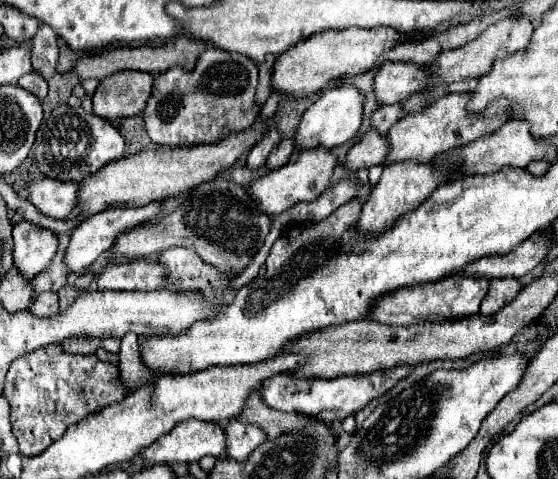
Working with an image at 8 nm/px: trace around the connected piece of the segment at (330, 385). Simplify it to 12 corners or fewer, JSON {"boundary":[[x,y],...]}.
{"boundary":[[397,366],[365,376],[261,384],[273,410],[343,422],[409,374]]}

